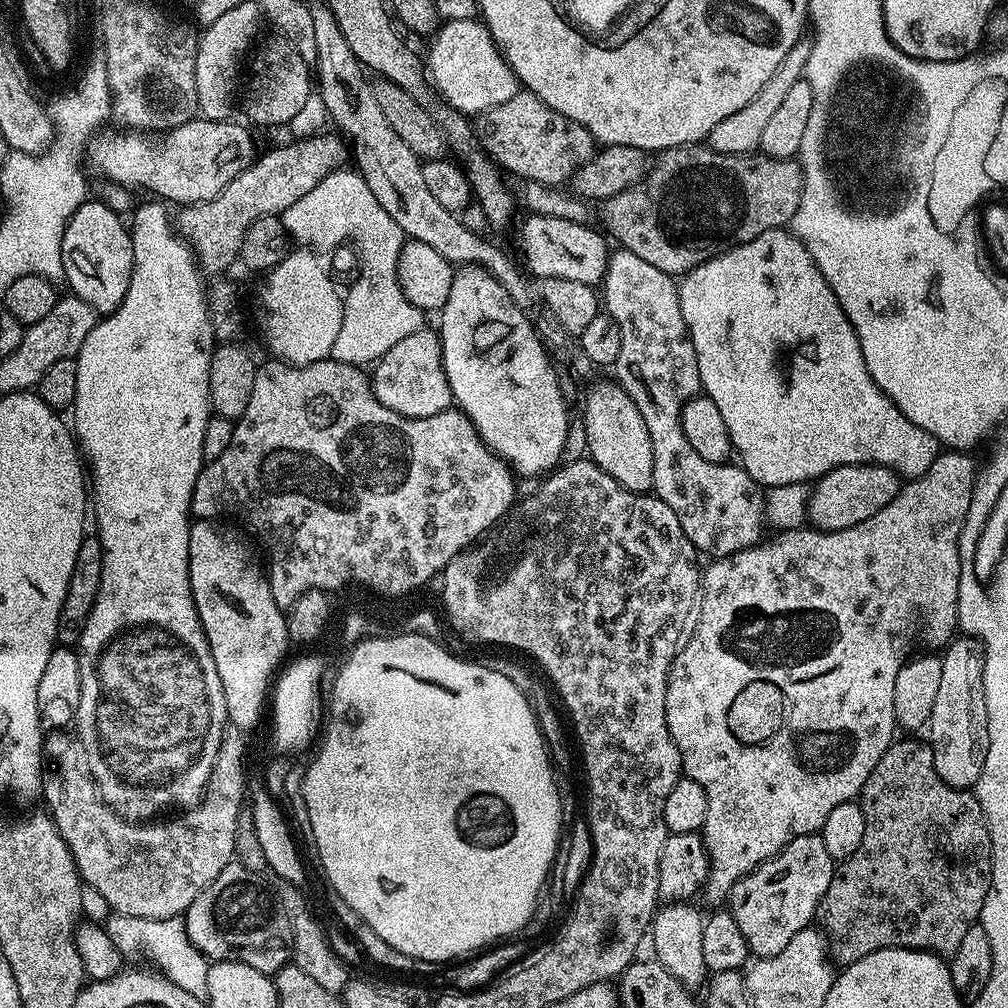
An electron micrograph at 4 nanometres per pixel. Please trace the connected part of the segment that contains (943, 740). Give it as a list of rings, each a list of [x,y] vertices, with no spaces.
[[[955,637],[941,655],[942,673],[937,700],[928,723],[928,743],[934,754],[938,776],[955,789],[967,791],[981,776],[989,749],[989,718],[986,713],[984,645],[976,637]]]

